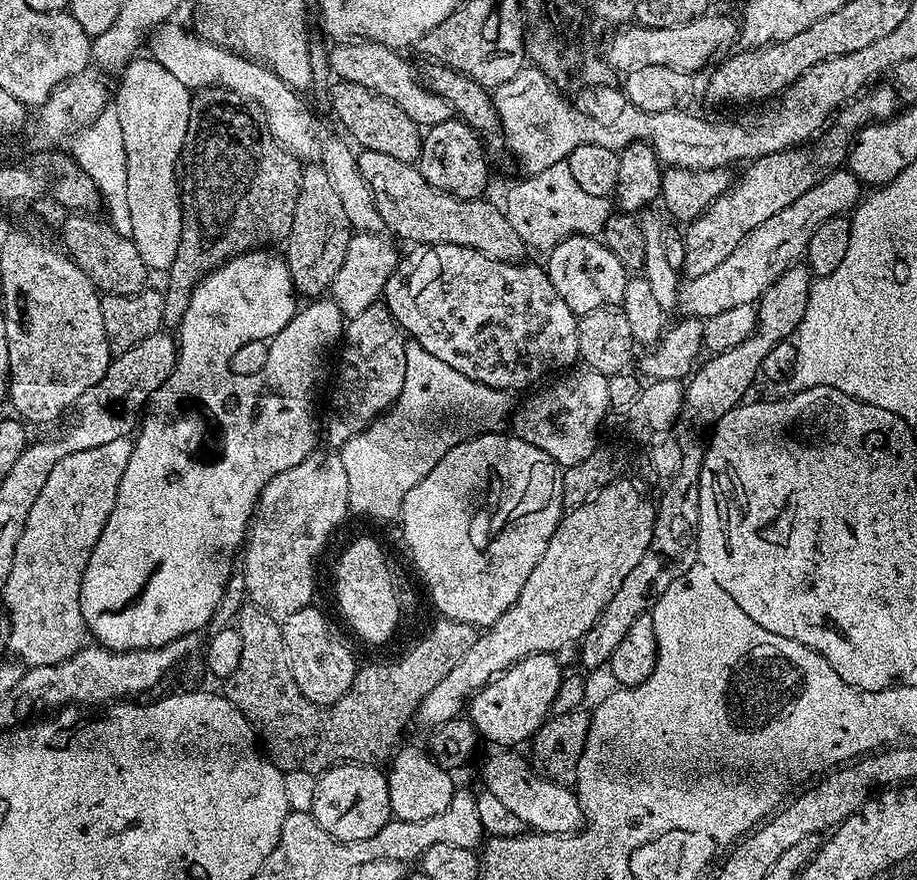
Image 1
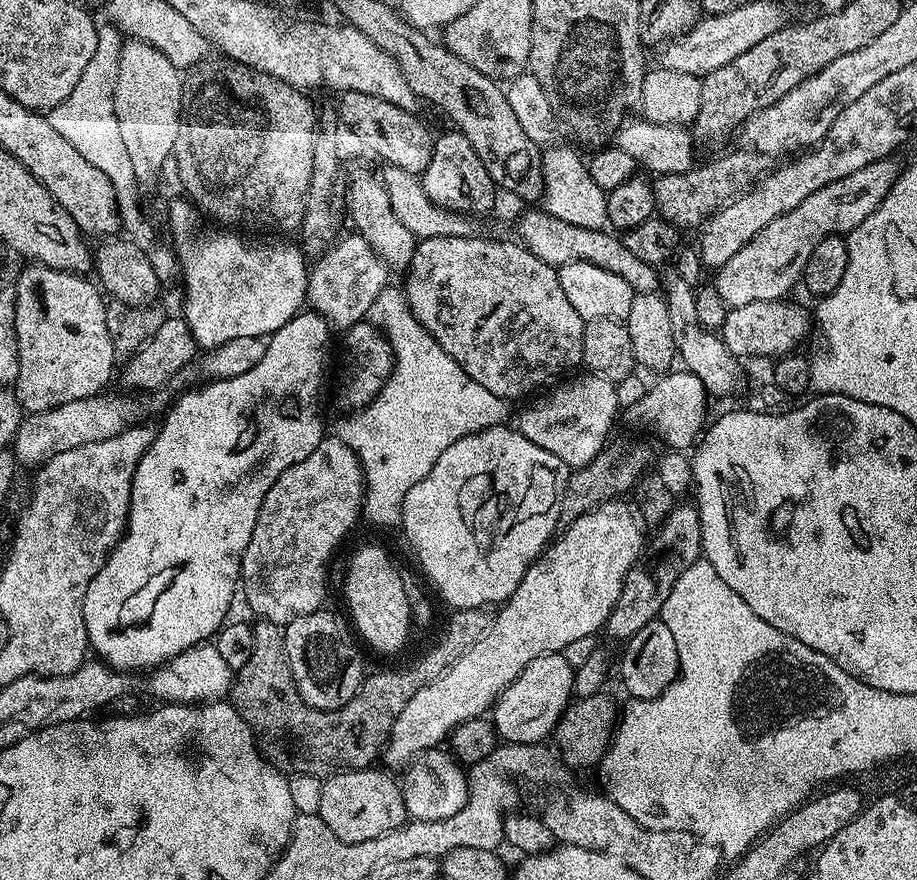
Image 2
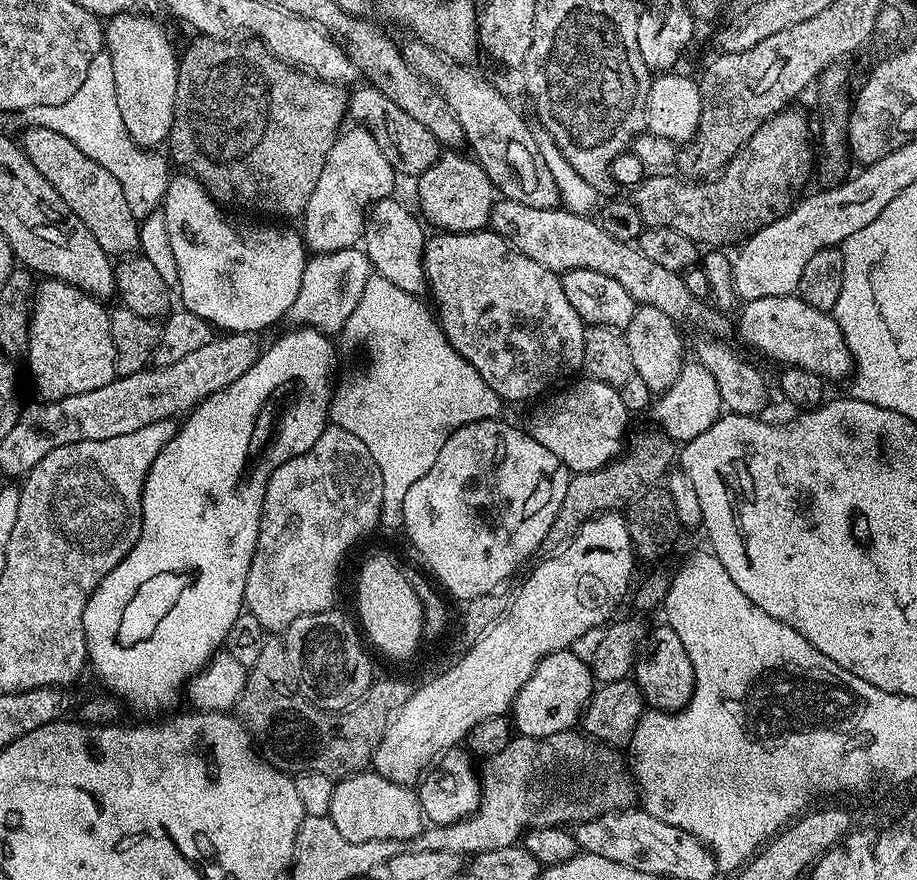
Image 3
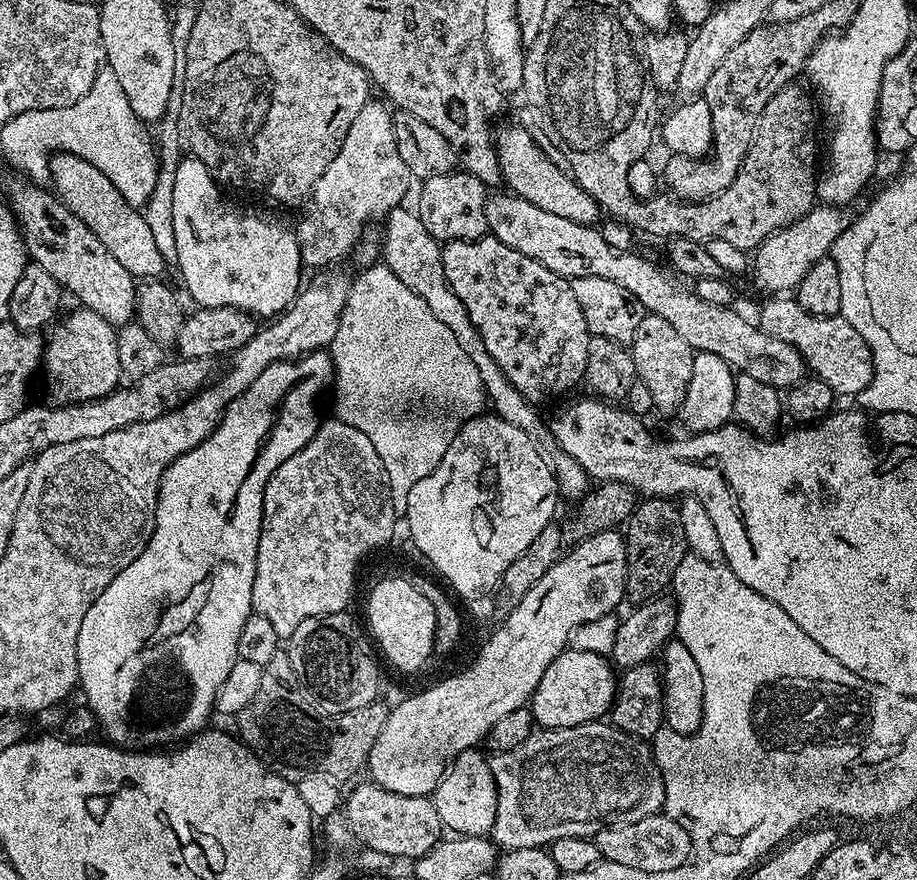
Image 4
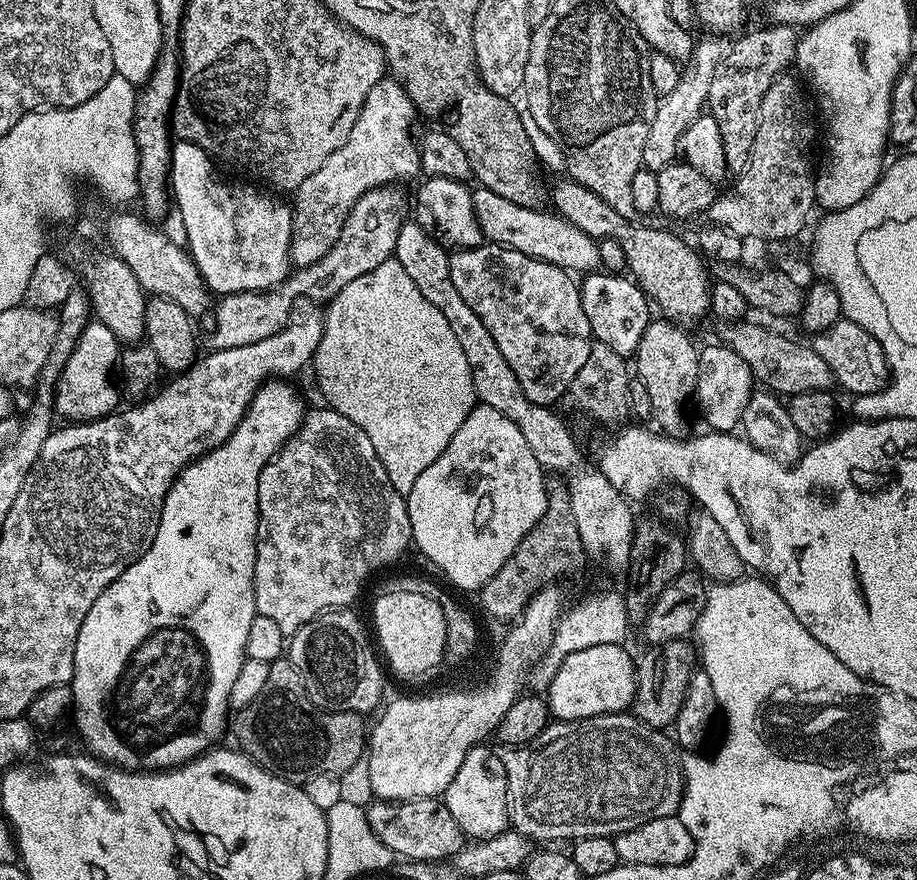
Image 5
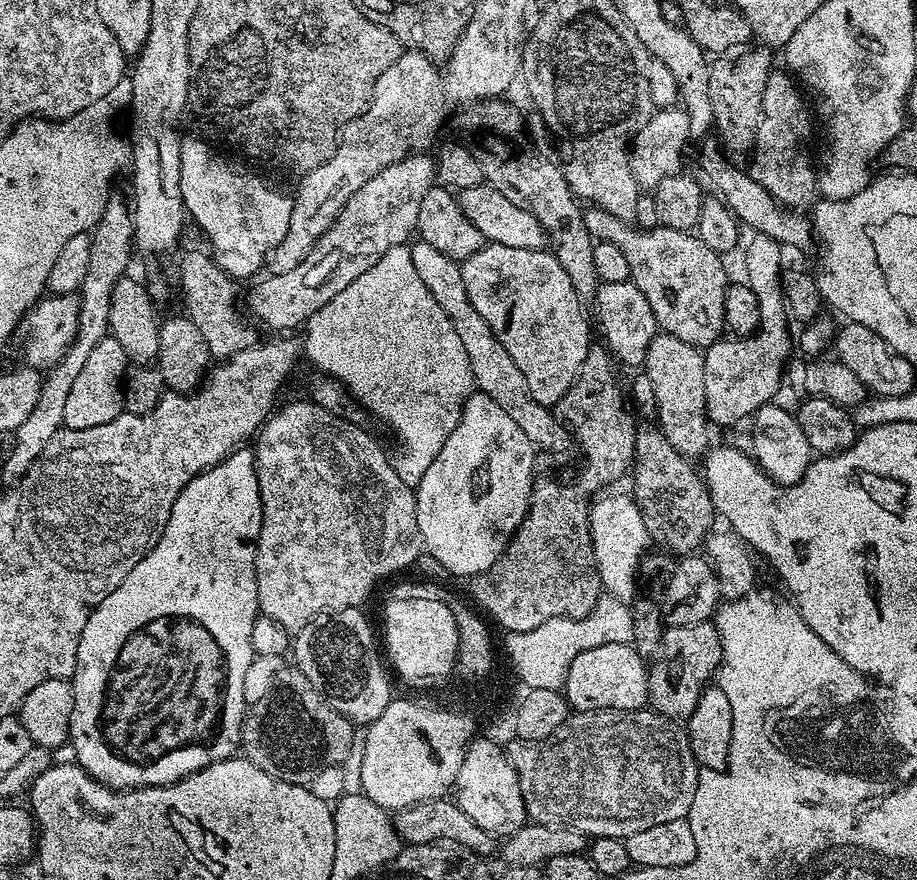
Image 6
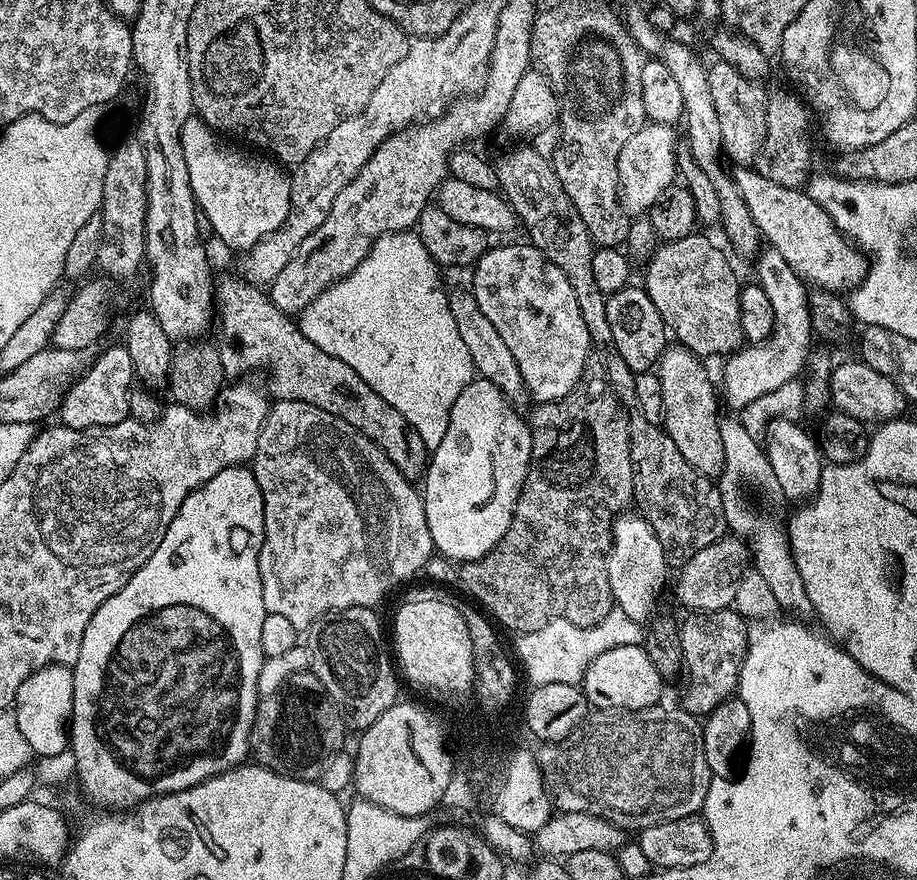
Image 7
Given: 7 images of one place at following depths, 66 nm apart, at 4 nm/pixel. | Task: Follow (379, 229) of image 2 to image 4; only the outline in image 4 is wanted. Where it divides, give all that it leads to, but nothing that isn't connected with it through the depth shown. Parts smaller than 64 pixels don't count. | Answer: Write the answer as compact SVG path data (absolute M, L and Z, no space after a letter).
M397 206L388 210L385 219L386 230L382 232L381 257L382 262L402 279L402 282L413 289L416 294L430 310L437 315L447 327L449 327L454 338L458 341L458 346L465 350L466 356L470 358L478 369L478 376L482 380L485 397L493 410L493 413L509 422L512 426L518 426L527 436L535 440L542 440L547 437L548 428L544 424L537 408L531 401L525 399L513 383L502 373L486 344L482 341L482 336L478 333L477 327L470 321L469 311L462 305L462 300L458 298L450 287L445 276L445 267L442 266L441 243L436 240L426 226L422 225L422 220L413 209Z

